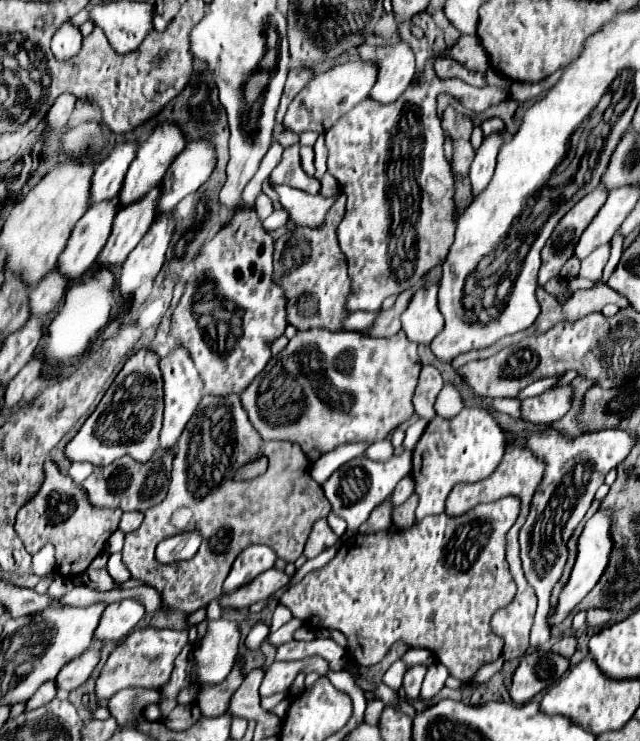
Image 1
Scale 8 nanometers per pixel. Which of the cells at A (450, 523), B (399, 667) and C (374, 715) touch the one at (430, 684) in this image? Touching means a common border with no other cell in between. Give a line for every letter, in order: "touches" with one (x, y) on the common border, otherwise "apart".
A: touches (444, 666)
B: apart
C: apart

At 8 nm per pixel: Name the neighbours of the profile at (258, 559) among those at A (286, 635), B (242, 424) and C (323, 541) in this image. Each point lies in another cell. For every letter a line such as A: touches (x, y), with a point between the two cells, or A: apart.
A: apart
B: touches (243, 550)
C: apart

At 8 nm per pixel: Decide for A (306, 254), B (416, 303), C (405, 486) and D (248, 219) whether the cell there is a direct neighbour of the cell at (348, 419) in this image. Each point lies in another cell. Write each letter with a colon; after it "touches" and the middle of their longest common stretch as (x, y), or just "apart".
A: touches (320, 328)
B: touches (408, 338)
C: apart
D: touches (256, 375)

